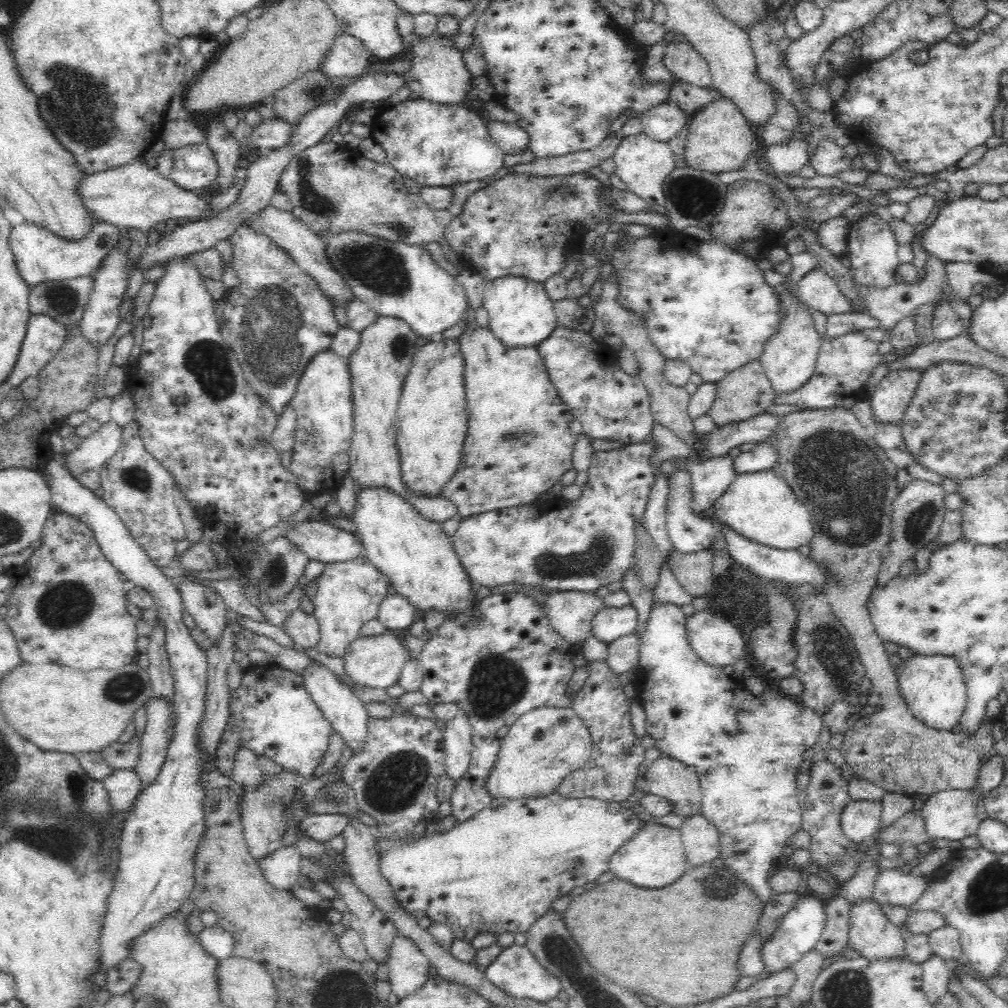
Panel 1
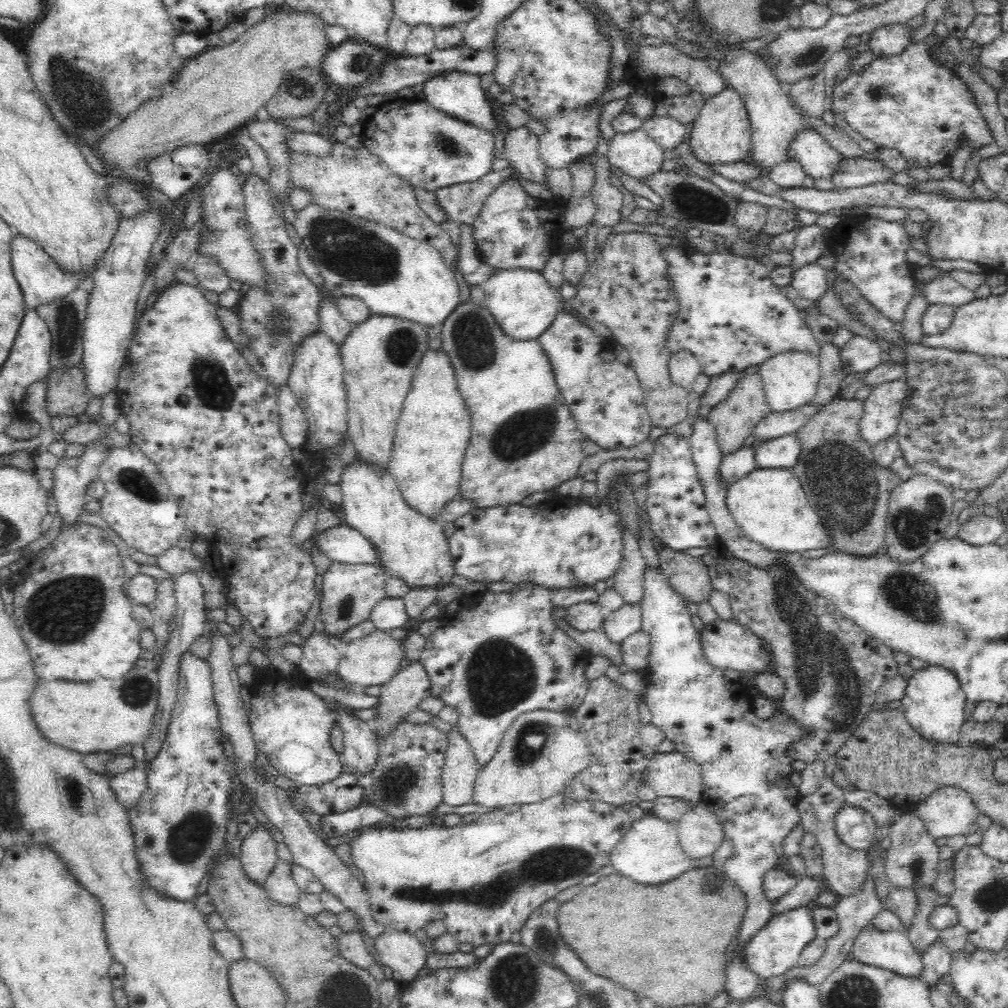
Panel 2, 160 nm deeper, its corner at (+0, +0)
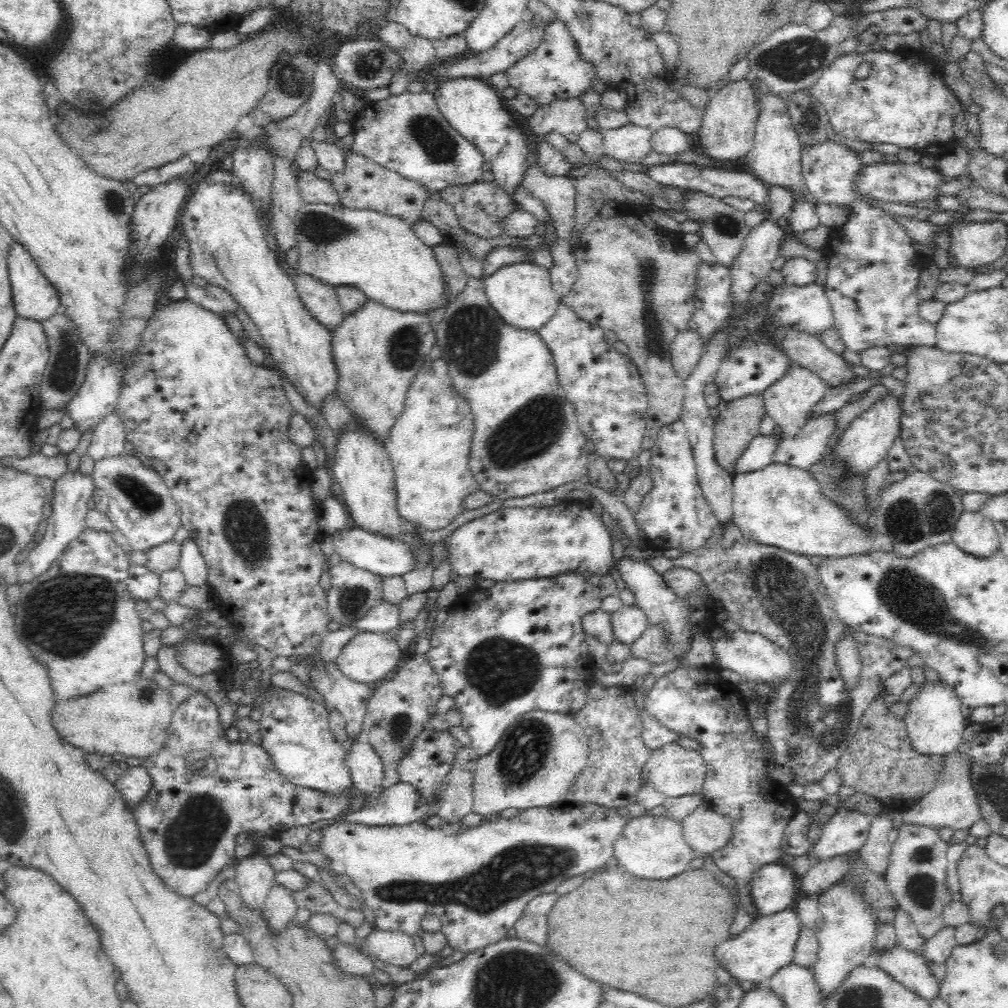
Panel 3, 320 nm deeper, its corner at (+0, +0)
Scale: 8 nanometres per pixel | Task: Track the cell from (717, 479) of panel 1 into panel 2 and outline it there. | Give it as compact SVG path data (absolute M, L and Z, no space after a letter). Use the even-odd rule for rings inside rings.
M744 445L733 454L722 457L720 475L722 475L722 481L730 486L748 476L756 468L758 468L758 465L756 465L756 450L752 446Z

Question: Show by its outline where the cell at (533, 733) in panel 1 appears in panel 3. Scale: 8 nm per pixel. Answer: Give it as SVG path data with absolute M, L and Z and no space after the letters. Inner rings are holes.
M546 711L516 716L496 746L478 759L472 782L473 812L488 816L506 808L523 811L562 803L589 754L588 736L573 716Z

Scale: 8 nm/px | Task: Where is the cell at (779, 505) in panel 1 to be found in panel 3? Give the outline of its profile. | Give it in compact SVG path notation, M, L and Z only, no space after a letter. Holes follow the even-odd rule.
M770 464L755 472L738 473L733 476L733 518L741 535L768 546L774 546L807 557L821 556L840 558L853 554L868 554L873 550L876 532L860 525L855 518L856 507L842 509L822 495L813 471L806 471L786 464Z

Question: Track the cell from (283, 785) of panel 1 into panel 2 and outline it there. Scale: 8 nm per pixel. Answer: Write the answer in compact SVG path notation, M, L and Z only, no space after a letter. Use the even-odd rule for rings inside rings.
M258 823L241 843L240 865L248 879L264 886L278 861L276 848L277 843L272 839L270 831Z

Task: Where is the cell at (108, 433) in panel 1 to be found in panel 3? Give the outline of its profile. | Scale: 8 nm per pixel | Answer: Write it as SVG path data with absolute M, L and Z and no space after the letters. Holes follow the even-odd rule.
M80 471L76 474L66 472L62 475L62 478L55 481L52 515L48 518L48 526L46 526L46 531L41 536L42 540L28 552L22 562L17 564L16 584L20 586L28 584L31 580L44 574L65 551L65 548L87 528L85 519L89 512L88 500L93 497L94 490L93 475L81 474Z

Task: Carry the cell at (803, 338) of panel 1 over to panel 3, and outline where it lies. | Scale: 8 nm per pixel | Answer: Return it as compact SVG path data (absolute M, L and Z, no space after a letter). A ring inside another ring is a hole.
M794 363L780 380L777 380L763 392L765 412L782 429L782 438L791 439L798 436L800 429L803 429L806 423L814 418L814 409L820 400L824 398L827 389L827 386L824 385L818 375L806 368L802 368L798 363Z

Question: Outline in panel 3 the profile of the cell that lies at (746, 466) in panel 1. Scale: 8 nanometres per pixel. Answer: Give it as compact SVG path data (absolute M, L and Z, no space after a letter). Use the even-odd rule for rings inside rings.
M826 412L810 419L798 436L782 438L774 454L774 463L796 466L806 471L819 469L836 429L835 412Z

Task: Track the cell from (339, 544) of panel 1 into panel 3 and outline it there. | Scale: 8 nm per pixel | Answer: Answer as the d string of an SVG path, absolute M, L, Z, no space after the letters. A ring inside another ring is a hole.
M361 527L342 530L334 535L335 550L341 559L350 561L358 568L370 571L375 575L403 576L418 567L415 552L403 541L382 534L372 533Z

